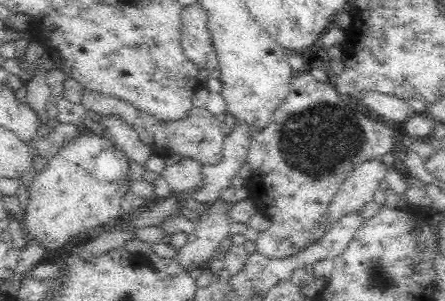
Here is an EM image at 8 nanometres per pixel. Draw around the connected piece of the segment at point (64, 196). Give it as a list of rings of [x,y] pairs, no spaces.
[[[82,128],[80,135],[69,144],[61,147],[58,153],[49,158],[46,167],[37,173],[28,186],[29,200],[22,215],[22,229],[26,240],[34,240],[46,252],[61,252],[65,250],[67,241],[73,236],[83,236],[103,226],[110,226],[123,216],[121,199],[130,186],[130,159],[120,148],[114,146],[112,139],[99,137],[89,130]]]

